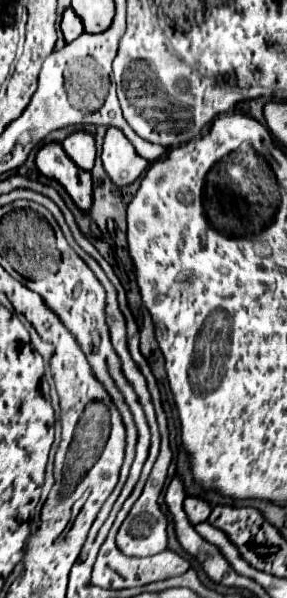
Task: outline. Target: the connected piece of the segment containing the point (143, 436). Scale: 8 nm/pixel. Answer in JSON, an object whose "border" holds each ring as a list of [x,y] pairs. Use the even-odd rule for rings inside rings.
{"border":[[[146,419],[136,421],[136,427],[138,427],[138,445],[136,445],[136,459],[134,459],[134,463],[144,465],[146,453],[148,453],[148,447],[150,447],[150,427],[148,427]]]}

